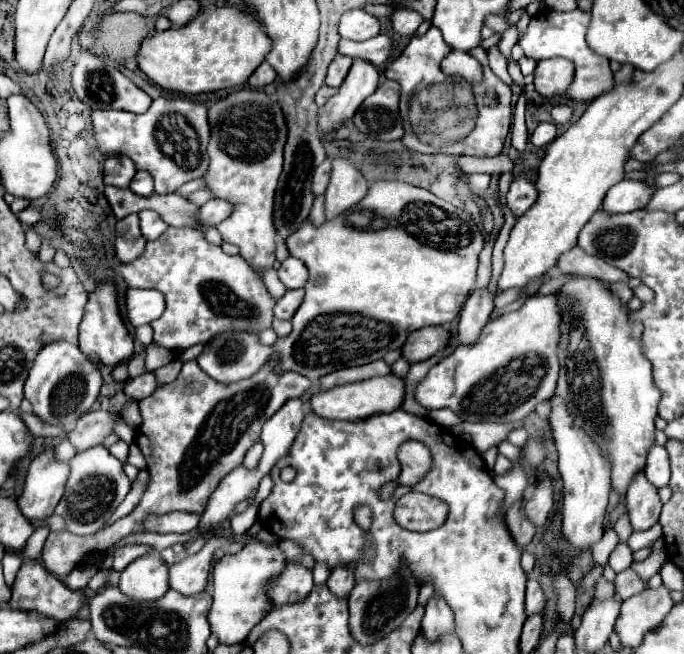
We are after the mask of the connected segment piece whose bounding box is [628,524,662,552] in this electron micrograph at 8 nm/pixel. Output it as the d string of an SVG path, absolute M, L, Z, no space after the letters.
M654 524L650 530L646 530L646 532L634 532L630 538L628 538L628 546L630 546L630 550L640 550L640 548L650 548L652 546L652 542L656 540L656 538L660 538L662 536L662 526L660 524Z

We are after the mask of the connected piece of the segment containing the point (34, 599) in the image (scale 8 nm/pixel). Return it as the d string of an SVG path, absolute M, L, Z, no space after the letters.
M24 560L22 568L18 570L18 576L14 580L14 592L10 598L10 606L16 610L38 610L40 614L54 618L54 620L68 620L72 618L78 608L84 604L84 596L80 592L68 590L56 576L52 576L40 562L36 560Z

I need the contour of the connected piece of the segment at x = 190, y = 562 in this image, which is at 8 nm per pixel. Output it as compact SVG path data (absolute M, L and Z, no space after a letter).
M236 537L210 538L198 554L186 556L180 562L172 564L170 580L168 580L170 588L184 596L194 596L194 594L206 590L214 550L218 550L224 544L231 544L235 540Z

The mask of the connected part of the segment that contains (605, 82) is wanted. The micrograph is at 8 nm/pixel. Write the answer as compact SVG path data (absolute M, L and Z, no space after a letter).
M544 8L544 10L540 10L538 14L532 16L526 32L518 38L518 46L524 50L526 57L533 58L536 61L553 56L562 56L562 58L572 60L574 66L576 66L576 76L574 76L572 86L566 90L566 94L568 94L570 100L584 102L584 104L590 104L596 96L612 90L612 86L614 86L614 78L612 78L608 58L594 54L590 50L590 46L586 44L588 18L590 18L590 12L584 12L580 8L576 8L572 12L558 12L558 10Z

